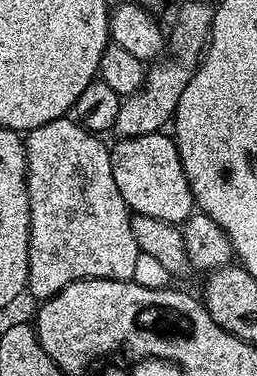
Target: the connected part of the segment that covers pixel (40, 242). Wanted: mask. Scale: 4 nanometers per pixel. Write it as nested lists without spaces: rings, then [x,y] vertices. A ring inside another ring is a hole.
[[[68,116],[58,120],[50,120],[38,128],[27,131],[24,138],[24,151],[26,152],[26,164],[28,165],[28,195],[30,196],[30,268],[28,269],[27,293],[29,295],[33,294],[36,300],[52,298],[58,292],[62,292],[62,288],[66,288],[78,280],[101,278],[102,280],[131,282],[137,277],[136,265],[142,262],[142,255],[138,248],[138,240],[134,238],[132,214],[128,209],[126,200],[122,200],[122,192],[118,192],[118,184],[114,184],[112,152],[109,143],[104,143],[104,140],[103,137],[93,134],[91,130],[81,126],[79,122]]]

